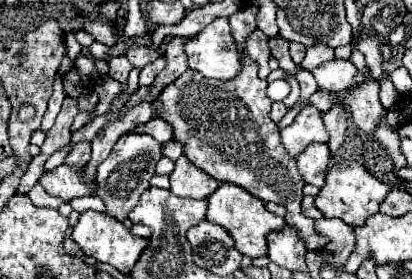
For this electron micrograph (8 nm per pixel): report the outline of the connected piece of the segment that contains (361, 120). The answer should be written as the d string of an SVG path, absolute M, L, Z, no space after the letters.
M375 80L365 82L361 86L357 86L355 90L347 92L343 98L339 98L335 102L337 106L349 108L351 120L357 124L357 128L361 128L363 132L373 130L377 118L381 114L385 114L385 108L379 102L379 84Z

